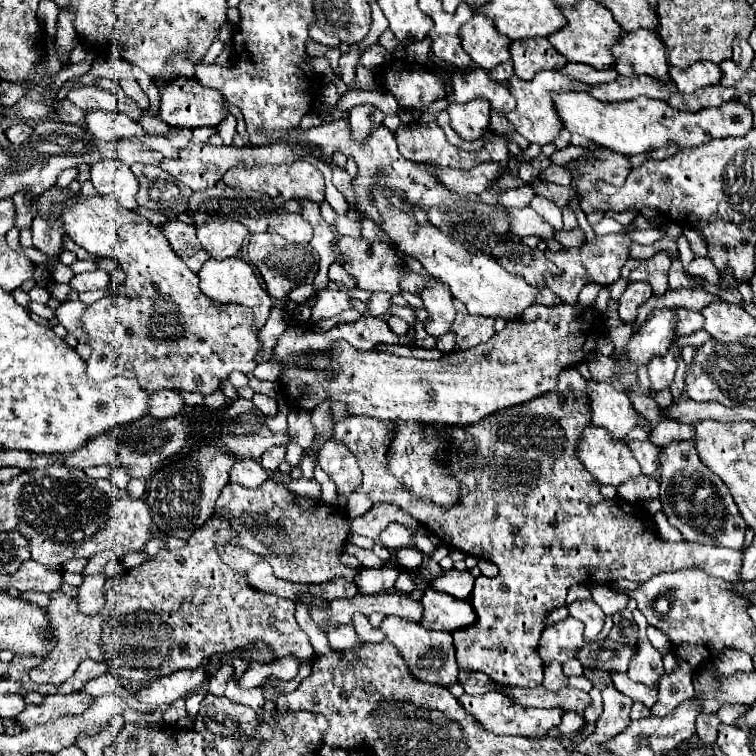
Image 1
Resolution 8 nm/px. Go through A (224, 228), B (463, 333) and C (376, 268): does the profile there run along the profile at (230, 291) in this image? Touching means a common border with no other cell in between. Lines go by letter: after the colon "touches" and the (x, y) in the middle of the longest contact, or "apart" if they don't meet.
A: touches (224, 258)
B: apart
C: apart

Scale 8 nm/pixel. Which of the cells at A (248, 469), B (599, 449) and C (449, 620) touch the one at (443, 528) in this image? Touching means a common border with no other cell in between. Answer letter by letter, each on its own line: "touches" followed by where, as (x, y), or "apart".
A: apart
B: touches (584, 465)
C: touches (472, 623)

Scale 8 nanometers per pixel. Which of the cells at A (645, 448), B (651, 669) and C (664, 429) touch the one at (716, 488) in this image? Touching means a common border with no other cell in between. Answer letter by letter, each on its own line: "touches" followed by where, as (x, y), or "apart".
A: touches (658, 461)
B: apart
C: touches (676, 440)

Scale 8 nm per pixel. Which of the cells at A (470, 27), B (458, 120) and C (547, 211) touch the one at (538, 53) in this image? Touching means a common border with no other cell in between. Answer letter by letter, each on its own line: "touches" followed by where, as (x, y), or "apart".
A: touches (509, 50)
B: apart
C: apart

